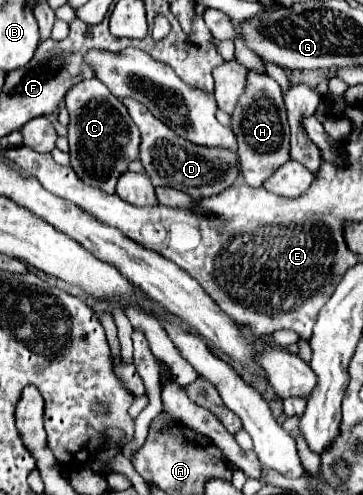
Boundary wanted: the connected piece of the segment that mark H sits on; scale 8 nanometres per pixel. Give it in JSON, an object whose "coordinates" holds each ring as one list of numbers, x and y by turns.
{"coordinates":[[249,71,247,91,239,99,233,115,231,115,231,129,237,137,239,145,239,161,241,173,249,187,263,187,265,179,277,171,277,167,285,165,289,157,289,123,285,113,285,103,281,97,281,89,275,79,269,75,257,75]]}

